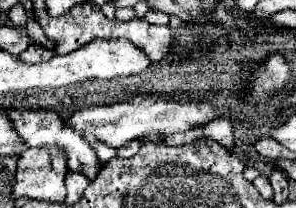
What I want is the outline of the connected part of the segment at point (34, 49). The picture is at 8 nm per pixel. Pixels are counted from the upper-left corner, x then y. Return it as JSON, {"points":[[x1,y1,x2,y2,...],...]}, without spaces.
{"points":[[31,44,21,56,19,56,23,62,45,62,45,60,51,60,53,58,53,52,45,46,39,46,39,44]]}

